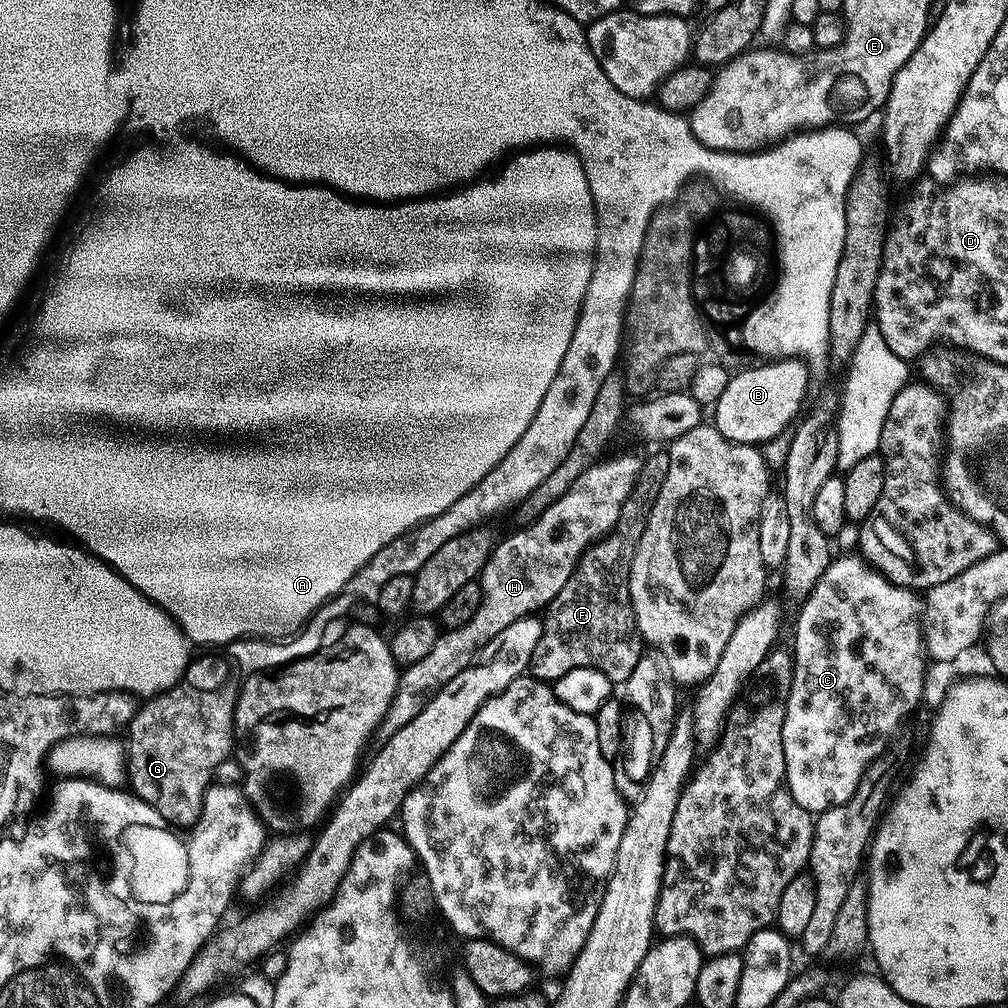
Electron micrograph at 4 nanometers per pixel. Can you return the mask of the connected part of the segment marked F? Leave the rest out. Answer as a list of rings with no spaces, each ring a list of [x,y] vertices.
[[[667,451],[652,452],[643,457],[640,472],[636,476],[630,494],[622,502],[620,516],[616,519],[615,527],[610,532],[599,537],[588,545],[576,561],[576,568],[570,574],[570,578],[562,590],[548,604],[542,612],[542,636],[532,651],[532,657],[528,662],[527,671],[537,680],[553,682],[564,676],[575,667],[592,667],[594,670],[606,674],[606,678],[612,680],[613,685],[620,686],[630,678],[634,666],[642,653],[642,641],[636,630],[636,619],[632,609],[632,599],[628,589],[628,575],[632,565],[632,555],[642,538],[642,530],[646,530],[648,515],[652,509],[652,503],[656,500],[658,490],[662,490],[662,482],[666,482],[666,470],[670,470],[670,458]]]

